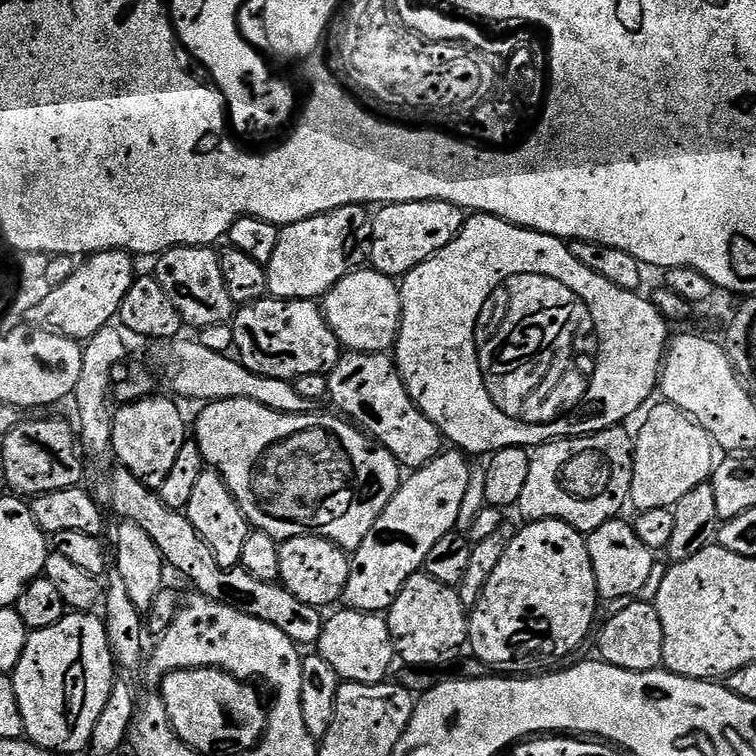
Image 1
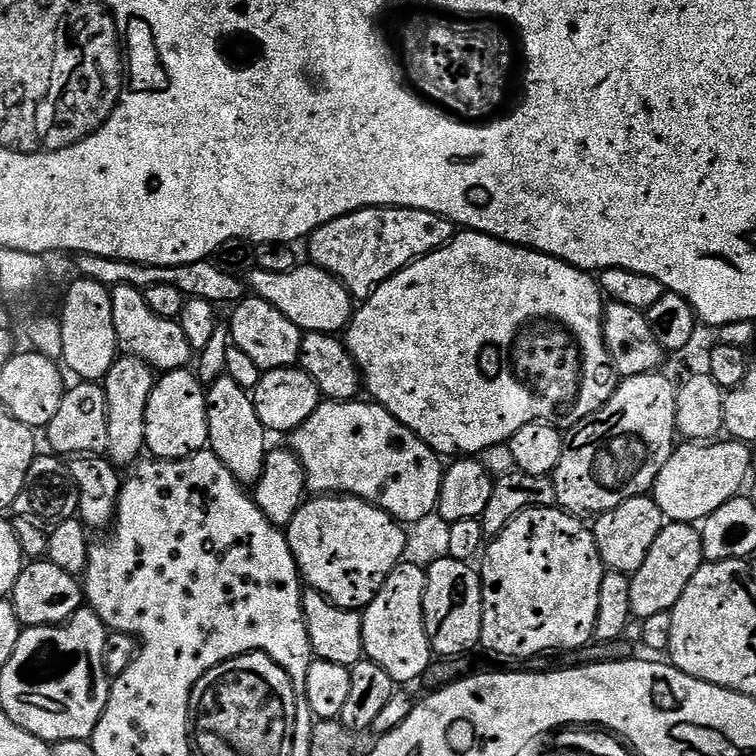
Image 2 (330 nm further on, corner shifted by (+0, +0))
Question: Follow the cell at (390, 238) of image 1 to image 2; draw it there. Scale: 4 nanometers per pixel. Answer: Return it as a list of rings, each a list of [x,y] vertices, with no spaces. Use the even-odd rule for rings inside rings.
[[[363,208],[357,212],[346,214],[342,218],[334,218],[316,229],[307,237],[307,259],[316,267],[334,274],[348,287],[348,292],[357,301],[363,302],[372,295],[382,282],[386,282],[395,274],[401,272],[407,264],[419,260],[421,256],[428,256],[437,252],[443,244],[448,243],[454,235],[454,226],[446,218],[438,214],[430,214],[426,210],[417,208]]]

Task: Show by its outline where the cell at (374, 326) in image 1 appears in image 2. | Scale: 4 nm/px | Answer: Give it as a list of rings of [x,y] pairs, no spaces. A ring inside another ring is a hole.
[[[311,262],[301,263],[288,272],[271,272],[257,268],[248,273],[246,284],[261,300],[270,302],[274,310],[282,310],[282,314],[286,314],[286,318],[290,318],[290,322],[294,322],[294,326],[298,326],[303,333],[340,334],[352,321],[354,298],[348,292],[348,287],[338,278],[334,278],[334,274]]]

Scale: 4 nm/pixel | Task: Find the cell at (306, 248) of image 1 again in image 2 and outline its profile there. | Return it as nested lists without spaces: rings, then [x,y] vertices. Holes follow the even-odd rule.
[[[81,255],[77,260],[80,260],[76,264],[77,270],[80,271],[77,273],[83,279],[104,284],[110,290],[123,284],[129,284],[141,290],[155,284],[165,284],[166,286],[178,286],[178,290],[182,290],[182,294],[186,298],[209,300],[210,303],[217,306],[235,305],[246,296],[245,281],[241,277],[226,274],[211,259],[183,264],[177,268],[149,268],[146,264],[135,264],[133,260],[115,260],[105,256]]]

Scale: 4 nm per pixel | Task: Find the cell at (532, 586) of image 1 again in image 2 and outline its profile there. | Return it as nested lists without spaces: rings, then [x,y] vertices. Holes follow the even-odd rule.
[[[539,506],[534,508],[528,508],[522,514],[518,514],[513,518],[513,520],[508,523],[507,526],[502,529],[498,535],[491,537],[490,543],[483,549],[482,561],[484,560],[484,565],[479,565],[478,571],[480,574],[480,581],[482,582],[482,634],[480,635],[479,647],[481,649],[485,648],[488,652],[493,652],[496,656],[520,656],[519,658],[527,658],[530,656],[543,656],[550,652],[559,652],[565,648],[580,648],[583,644],[589,643],[596,635],[596,619],[598,618],[598,590],[602,590],[602,578],[605,574],[604,563],[600,560],[600,555],[598,554],[598,546],[596,545],[596,538],[591,527],[588,528],[583,519],[577,518],[563,510],[559,507],[554,508],[541,508]]]

